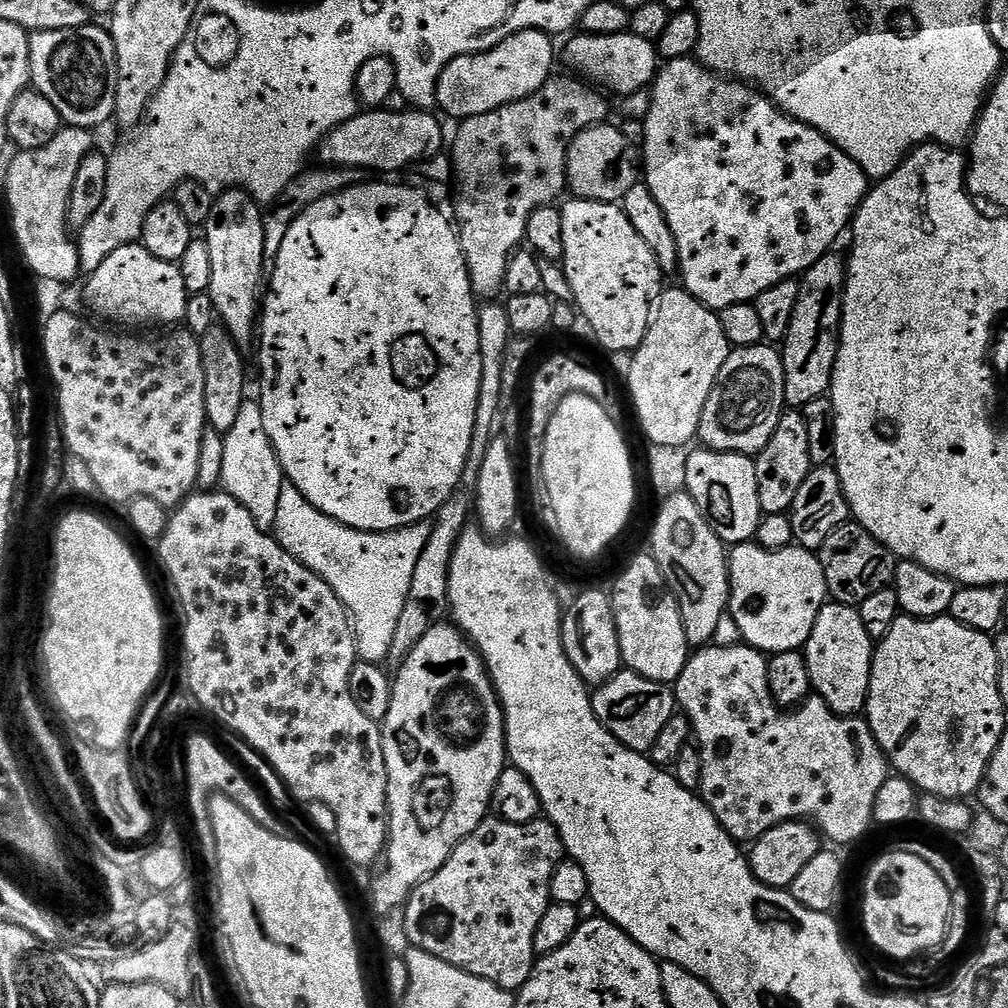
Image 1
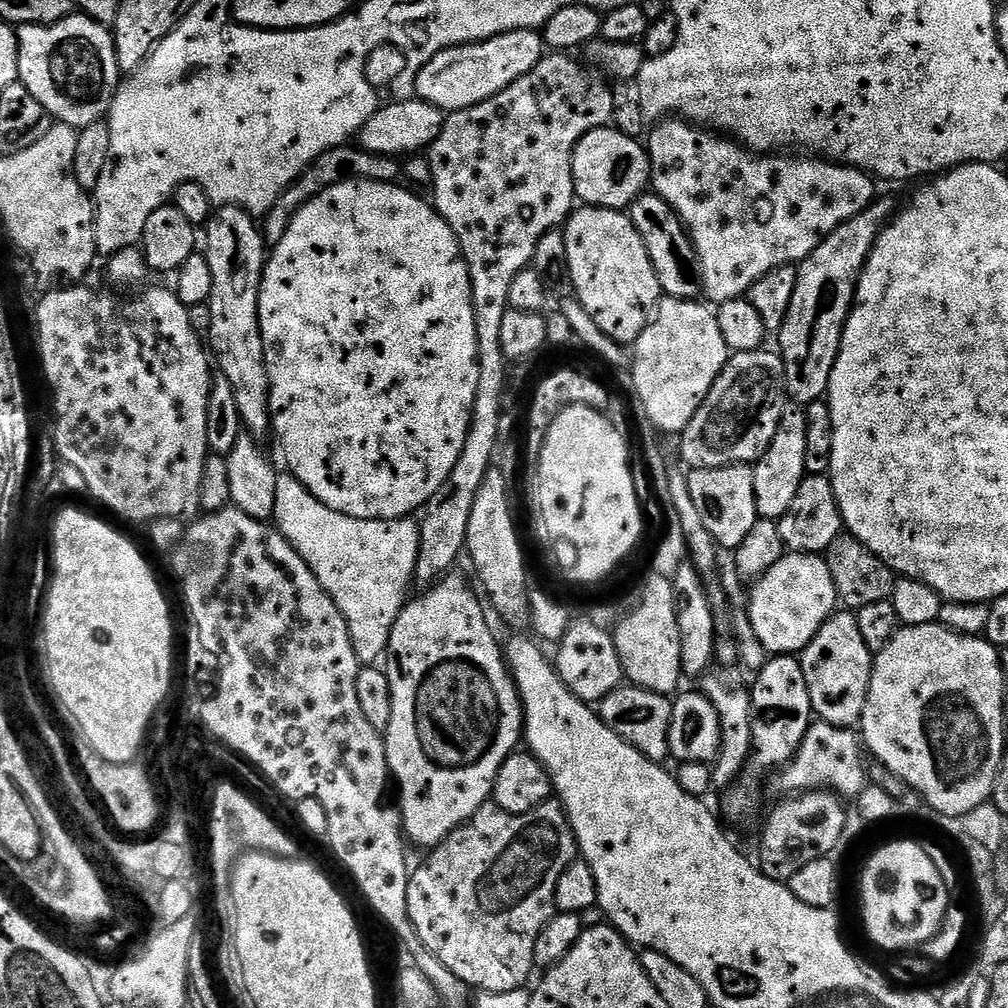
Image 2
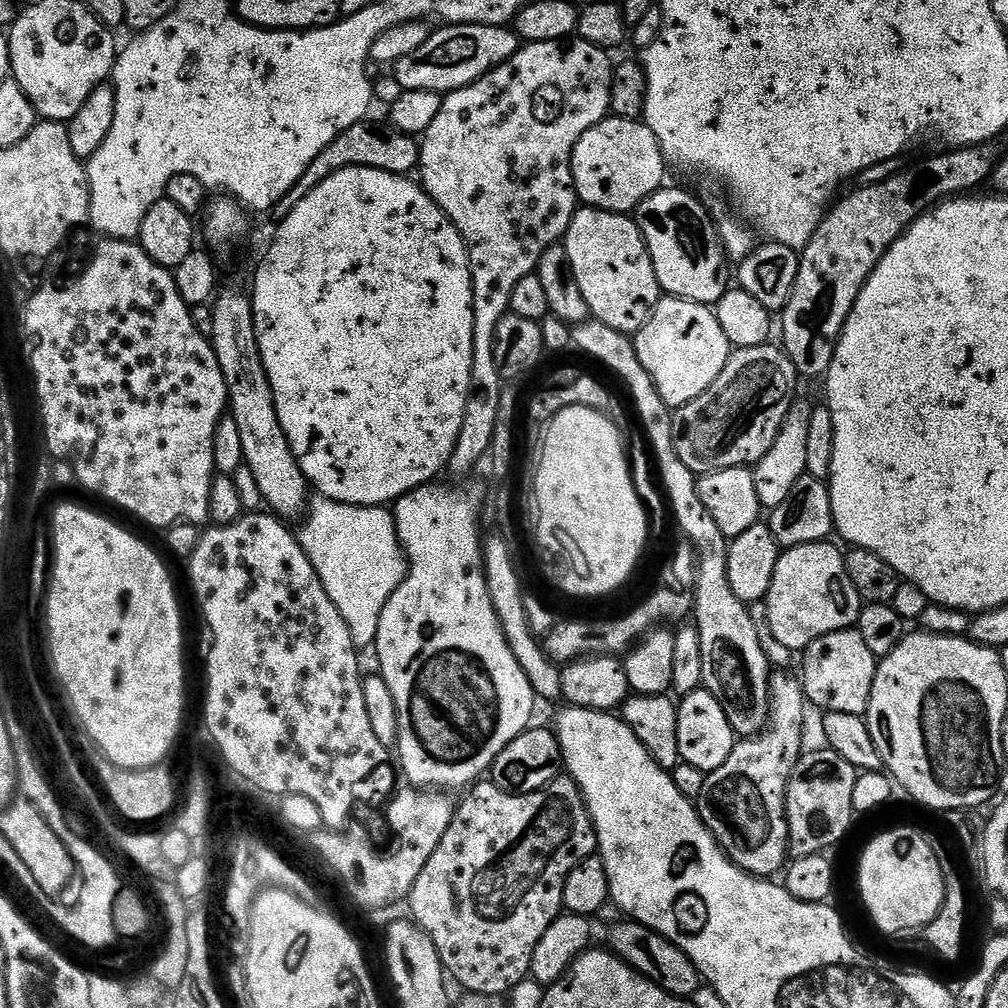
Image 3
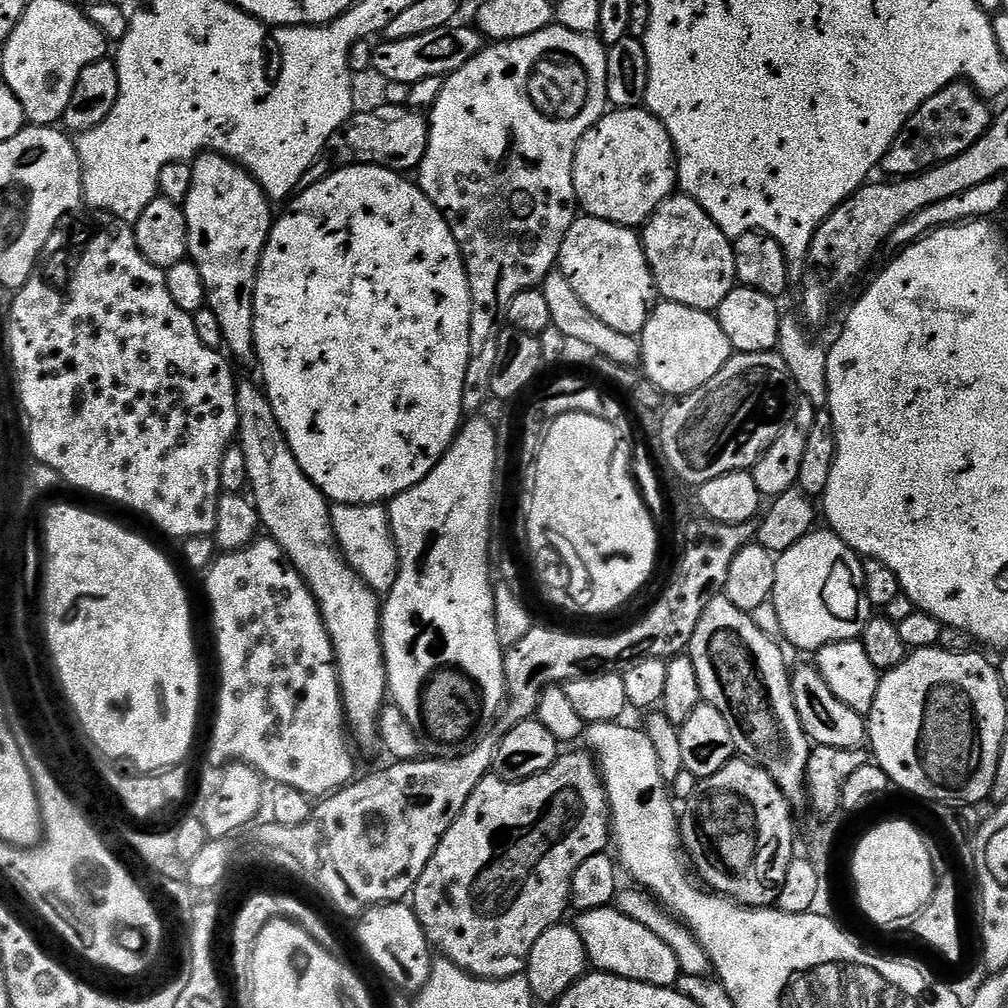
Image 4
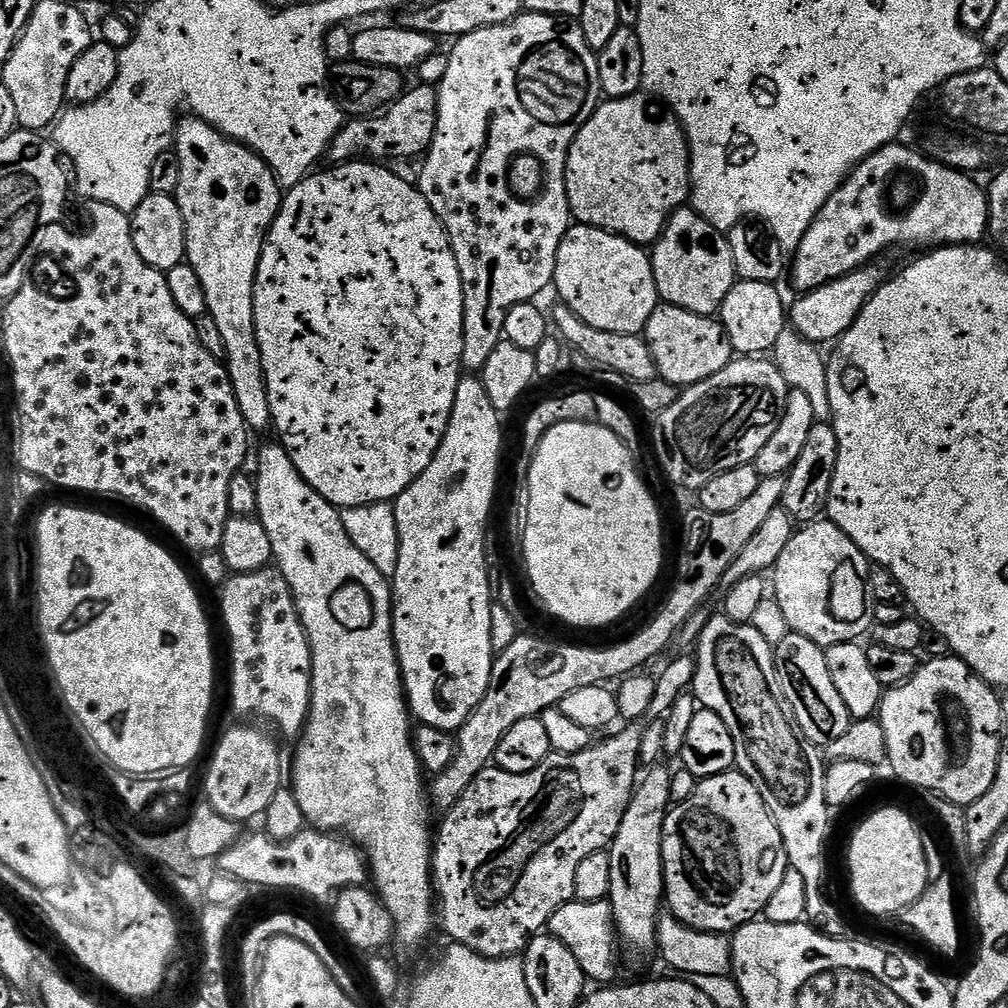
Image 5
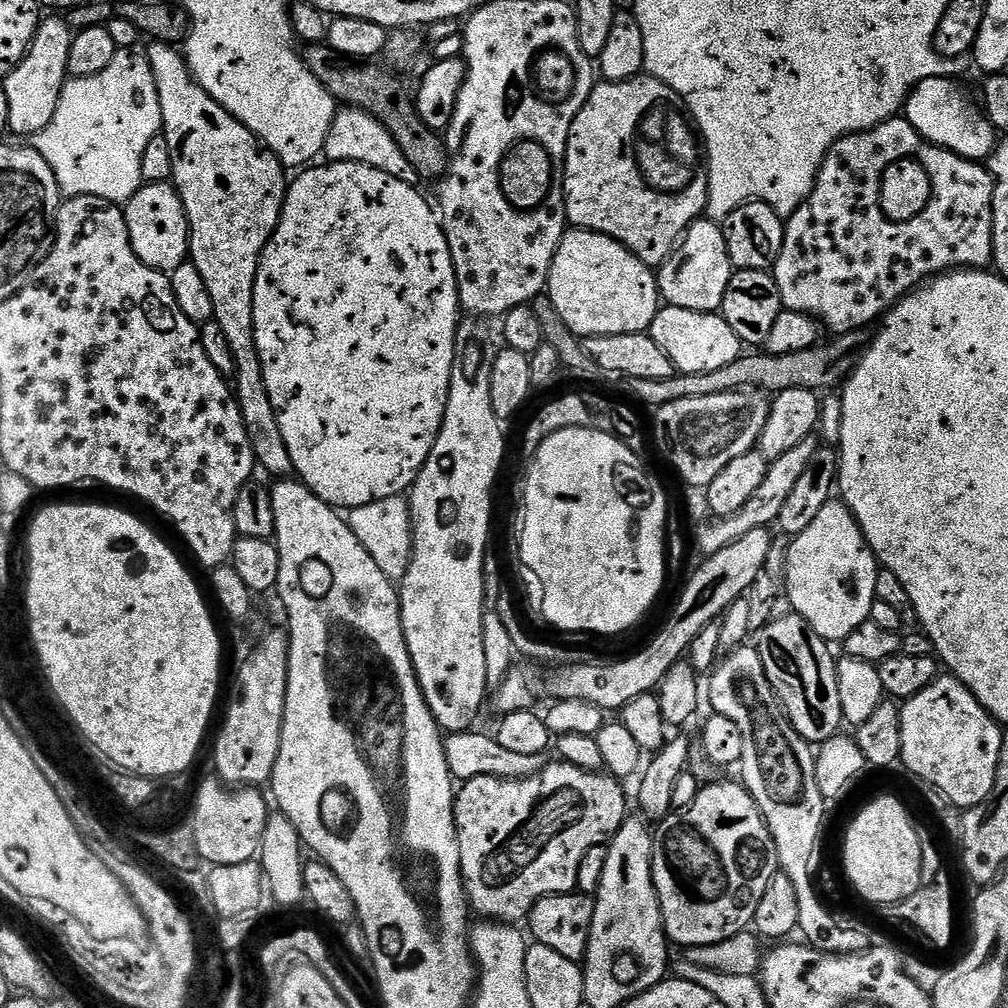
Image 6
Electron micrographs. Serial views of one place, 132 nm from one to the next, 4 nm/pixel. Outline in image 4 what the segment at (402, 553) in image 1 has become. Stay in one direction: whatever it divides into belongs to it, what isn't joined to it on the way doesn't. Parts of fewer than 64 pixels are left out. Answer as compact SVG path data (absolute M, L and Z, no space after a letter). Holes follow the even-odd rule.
M332 504L332 533L336 535L336 547L341 556L377 594L387 594L394 586L396 576L400 572L400 559L396 543L392 537L392 527L388 521L388 509L384 504Z

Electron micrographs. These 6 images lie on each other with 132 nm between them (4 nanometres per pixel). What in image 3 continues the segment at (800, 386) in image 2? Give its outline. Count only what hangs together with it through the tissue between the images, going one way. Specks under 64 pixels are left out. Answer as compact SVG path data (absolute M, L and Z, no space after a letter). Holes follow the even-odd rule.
M983 147L958 148L944 150L941 156L932 156L913 168L901 167L900 171L876 185L857 187L857 192L849 194L845 200L837 199L827 209L826 215L816 227L816 233L800 252L798 278L794 282L794 290L788 299L788 305L782 310L778 320L778 336L781 336L782 347L790 358L797 377L820 376L827 373L830 362L836 353L836 341L844 332L844 324L858 302L858 294L864 283L878 266L880 259L888 253L888 247L909 228L919 216L932 211L937 204L971 193L980 183L991 177L994 167L994 156Z

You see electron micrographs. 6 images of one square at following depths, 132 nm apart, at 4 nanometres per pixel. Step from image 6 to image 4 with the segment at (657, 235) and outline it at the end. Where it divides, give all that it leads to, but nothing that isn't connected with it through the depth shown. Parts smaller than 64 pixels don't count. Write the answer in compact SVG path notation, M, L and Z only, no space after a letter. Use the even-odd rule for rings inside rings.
M644 106L609 111L581 138L572 181L583 215L639 229L678 188L676 149L666 126Z

